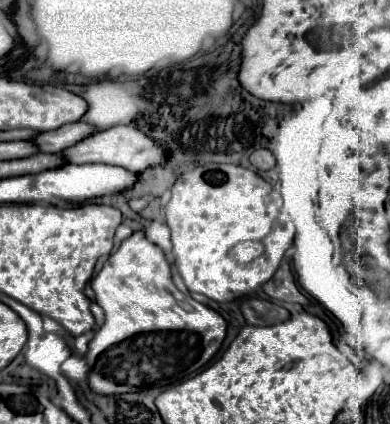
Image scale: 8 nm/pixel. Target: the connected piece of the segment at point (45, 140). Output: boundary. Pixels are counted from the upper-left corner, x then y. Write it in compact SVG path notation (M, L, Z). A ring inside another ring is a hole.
M69 123L65 127L59 127L59 129L53 129L53 131L43 131L43 133L37 133L31 143L37 145L37 149L41 153L59 153L75 143L79 143L81 139L85 139L87 135L91 135L95 129L87 123Z

